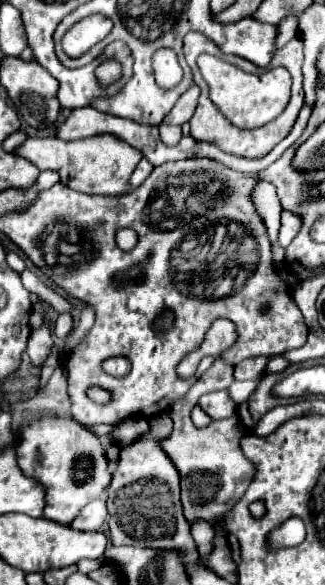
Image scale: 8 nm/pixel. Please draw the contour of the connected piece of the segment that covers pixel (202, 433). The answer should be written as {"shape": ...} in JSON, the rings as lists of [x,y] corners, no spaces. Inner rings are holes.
{"shape":[[[217,361],[209,373],[203,373],[191,393],[183,397],[183,401],[175,401],[171,405],[171,419],[173,419],[173,431],[169,437],[161,439],[161,447],[167,453],[167,457],[173,461],[181,475],[181,503],[187,521],[193,521],[197,517],[209,521],[215,525],[219,535],[225,535],[219,525],[215,523],[221,513],[231,509],[231,505],[245,493],[245,485],[253,479],[253,465],[243,457],[239,449],[239,437],[245,433],[245,427],[237,415],[228,419],[212,421],[205,428],[197,428],[189,421],[189,409],[195,407],[199,397],[209,391],[221,391],[227,389],[235,381],[233,367],[225,365],[223,361]]]}

